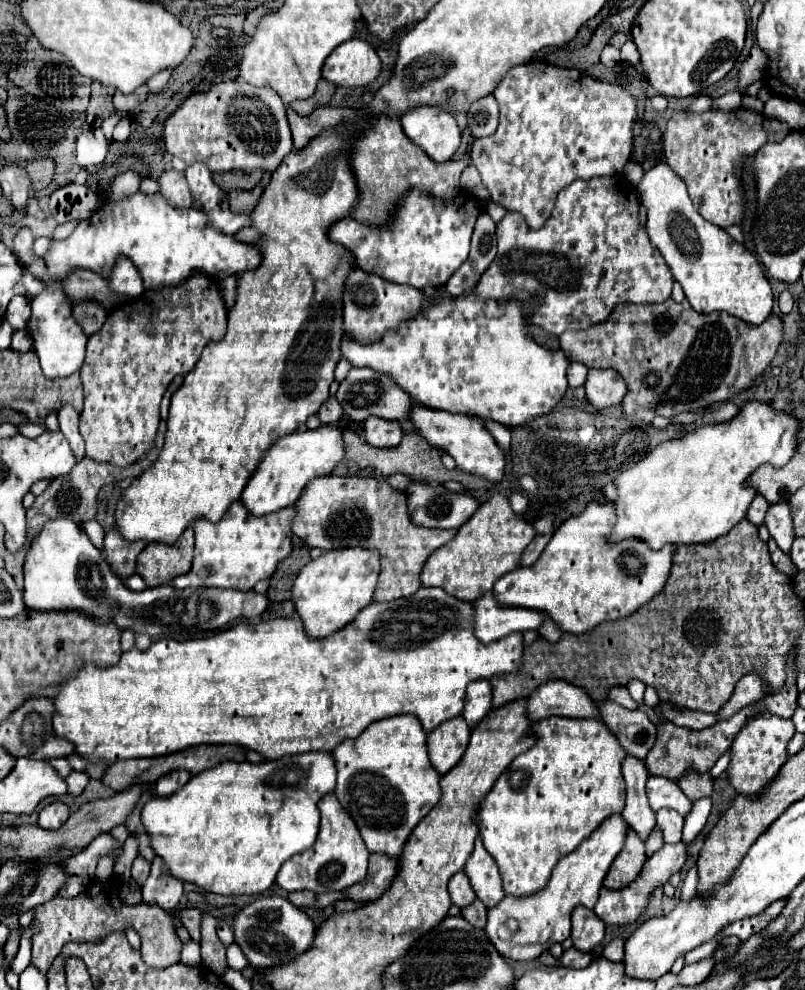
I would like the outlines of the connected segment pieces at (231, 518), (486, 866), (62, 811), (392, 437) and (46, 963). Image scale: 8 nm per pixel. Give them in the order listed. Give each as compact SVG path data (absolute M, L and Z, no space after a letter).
M234 501L226 515L218 523L204 519L194 521L196 549L194 563L186 575L174 579L174 587L232 587L240 591L250 591L258 581L268 579L280 561L284 561L292 551L292 515L294 509L280 509L264 517L250 515L240 501Z
M478 837L474 843L474 851L468 857L468 863L464 865L464 873L470 879L470 885L476 893L476 897L490 909L498 905L504 897L504 887L500 879L500 871L496 861L484 851L482 839Z
M52 803L40 811L38 825L42 829L60 829L68 817L70 817L70 811L64 803Z
M368 417L364 421L364 435L366 435L368 445L388 449L388 447L396 447L404 433L398 421L384 421L376 417Z
M86 891L74 899L50 899L48 903L36 907L36 919L40 923L40 931L32 939L32 965L38 967L42 973L48 971L52 961L60 955L64 943L68 941L96 941L112 931L126 931L132 925L142 937L142 959L150 967L170 967L180 961L182 943L172 927L172 915L156 905L140 903L140 905L126 905L118 897L96 899L92 891Z

